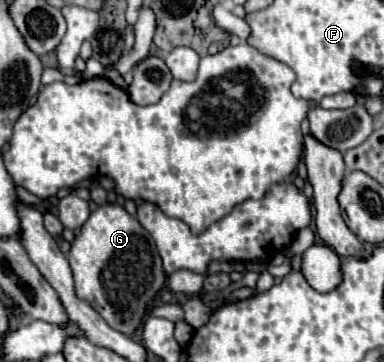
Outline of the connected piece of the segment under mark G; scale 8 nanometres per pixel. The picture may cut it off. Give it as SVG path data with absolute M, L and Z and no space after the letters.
M116 203L92 211L68 251L68 263L74 273L76 295L88 301L112 329L128 337L142 325L148 305L166 285L166 273L150 233Z

